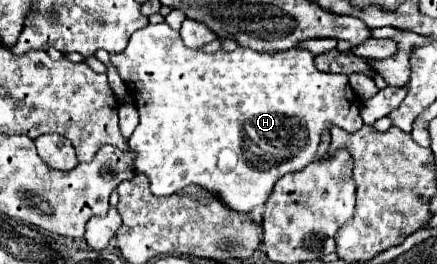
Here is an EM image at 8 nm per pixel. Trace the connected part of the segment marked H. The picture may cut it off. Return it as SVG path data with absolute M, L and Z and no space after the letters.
M166 21L160 25L146 25L144 29L136 31L130 41L128 47L122 53L110 55L112 65L118 69L120 77L124 79L124 83L128 85L132 97L134 97L134 105L140 113L140 123L134 129L134 133L130 135L130 151L134 153L134 167L140 173L146 173L148 181L150 181L150 189L154 195L172 195L178 193L180 189L184 189L186 185L200 185L206 187L208 191L216 191L220 193L220 197L226 201L226 205L238 213L248 213L254 207L262 207L268 199L268 195L272 193L272 187L276 183L276 179L280 179L286 173L292 171L300 171L306 163L310 163L318 151L318 143L320 143L320 133L324 129L328 129L330 125L338 125L344 131L358 131L364 123L360 119L360 101L356 97L356 93L352 91L348 77L346 75L336 75L336 73L322 73L314 67L314 55L310 51L302 51L298 47L288 49L288 51L280 51L280 53L272 53L272 55L260 55L258 51L252 49L244 49L238 47L236 51L216 51L216 53L204 53L198 49L188 49L182 39L180 33L174 31Z

